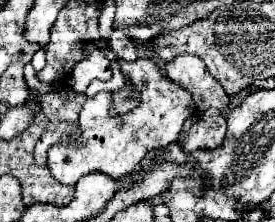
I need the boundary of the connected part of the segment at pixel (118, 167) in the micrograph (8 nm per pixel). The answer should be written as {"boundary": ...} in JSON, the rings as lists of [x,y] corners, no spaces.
{"boundary":[[[139,58],[135,62],[121,60],[121,70],[133,82],[133,96],[141,98],[139,108],[133,112],[111,116],[111,92],[99,92],[93,98],[87,98],[83,110],[79,114],[79,136],[81,144],[55,144],[49,148],[47,166],[51,174],[67,186],[75,186],[83,174],[103,172],[111,178],[127,176],[135,170],[135,166],[147,156],[153,148],[165,148],[175,142],[185,120],[195,112],[193,98],[181,86],[167,80],[165,74],[159,72],[157,64],[149,58]]]}

